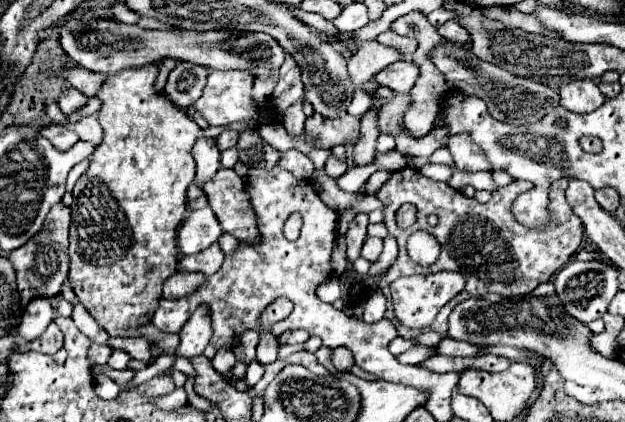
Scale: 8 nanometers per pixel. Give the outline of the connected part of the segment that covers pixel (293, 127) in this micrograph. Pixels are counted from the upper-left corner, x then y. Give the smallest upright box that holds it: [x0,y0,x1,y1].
[284,100,304,136]

